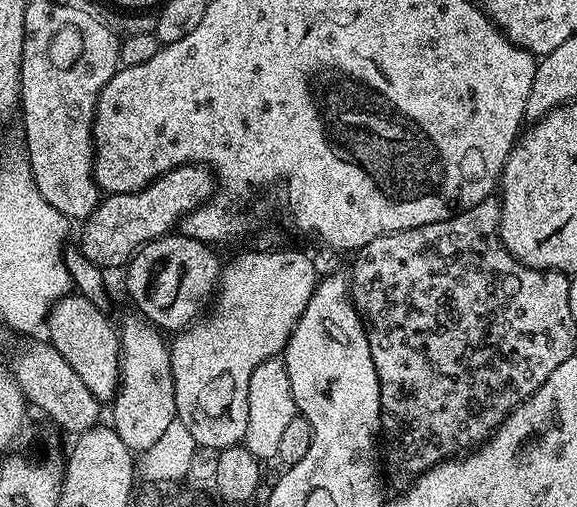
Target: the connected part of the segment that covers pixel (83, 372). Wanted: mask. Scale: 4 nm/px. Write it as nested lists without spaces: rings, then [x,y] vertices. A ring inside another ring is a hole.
[[[79,293],[63,295],[48,312],[46,328],[47,342],[52,344],[66,361],[70,361],[70,369],[78,373],[78,378],[101,401],[111,401],[116,398],[120,387],[120,337],[117,328],[112,327],[109,316],[98,309],[86,297]]]

